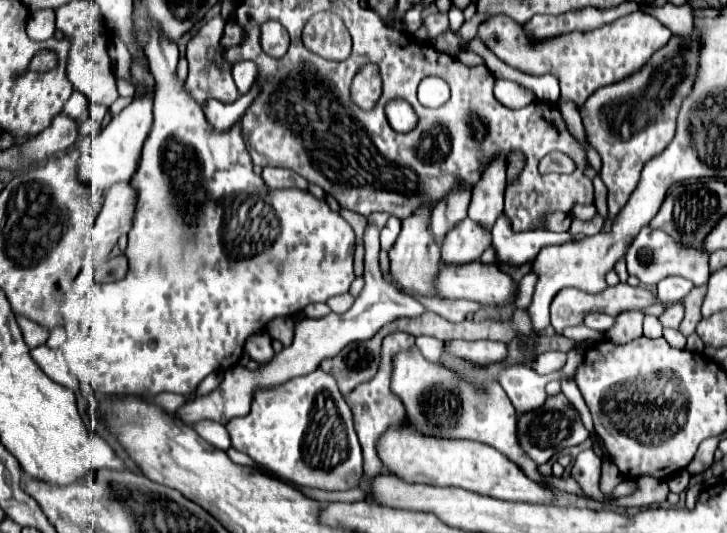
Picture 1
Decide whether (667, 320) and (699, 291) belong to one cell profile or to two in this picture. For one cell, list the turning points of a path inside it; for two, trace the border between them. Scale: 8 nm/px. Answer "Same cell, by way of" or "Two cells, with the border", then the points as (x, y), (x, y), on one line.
Two cells, with the border (679, 329), (679, 326), (683, 321), (685, 313), (685, 307), (682, 301)

